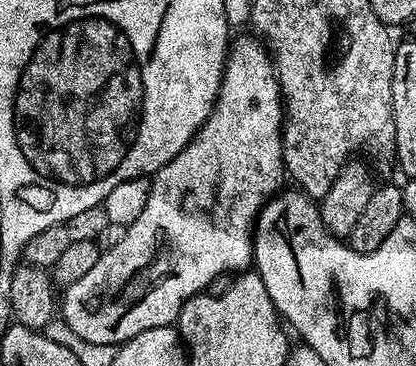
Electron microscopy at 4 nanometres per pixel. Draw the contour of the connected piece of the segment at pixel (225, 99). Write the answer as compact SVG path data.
M241 38L238 42L236 39L230 45L212 112L196 136L162 170L152 175L147 205L143 213L126 226L123 240L119 240L115 248L102 252L91 272L64 287L59 298L59 314L75 336L91 344L116 348L139 336L139 332L147 332L147 328L174 325L186 300L208 291L220 274L228 270L244 271L252 263L253 227L257 216L262 206L282 189L281 181L287 178L281 147L281 85L268 49L253 38Z

